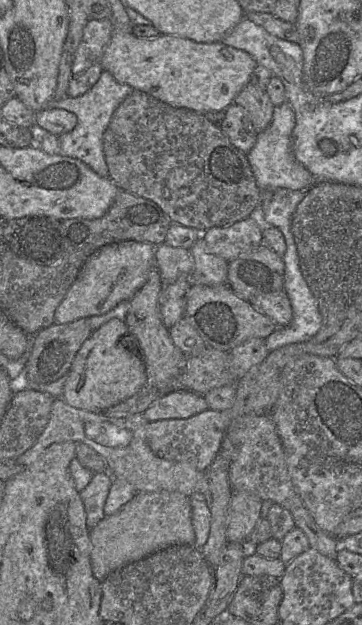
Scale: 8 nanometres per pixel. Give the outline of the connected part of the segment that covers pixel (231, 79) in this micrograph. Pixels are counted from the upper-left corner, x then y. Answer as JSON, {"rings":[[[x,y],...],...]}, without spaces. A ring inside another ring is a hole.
{"rings":[[[114,27],[102,57],[103,71],[108,71],[117,82],[147,93],[172,107],[204,115],[227,109],[250,82],[257,66],[247,52],[222,41],[198,43],[162,34],[153,39],[141,39],[119,27]]]}

